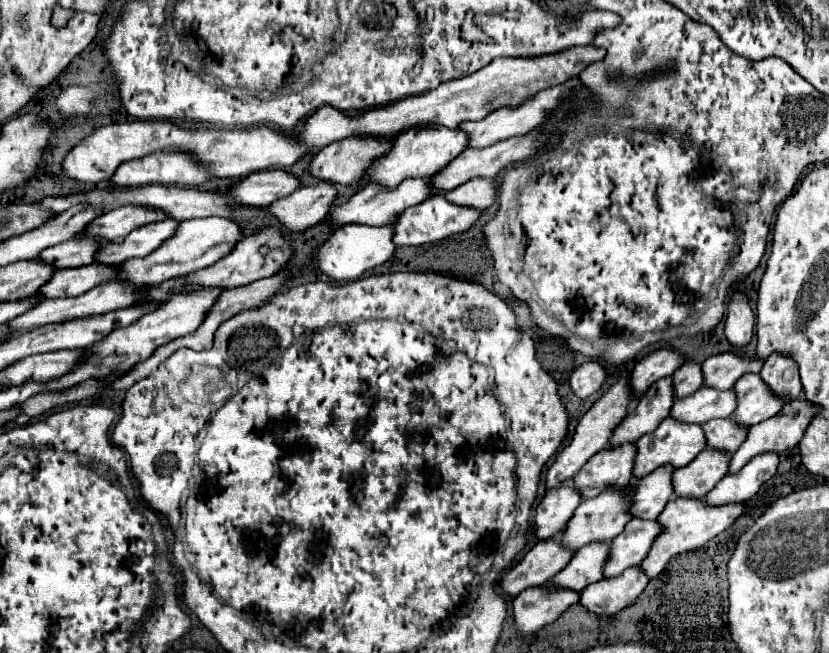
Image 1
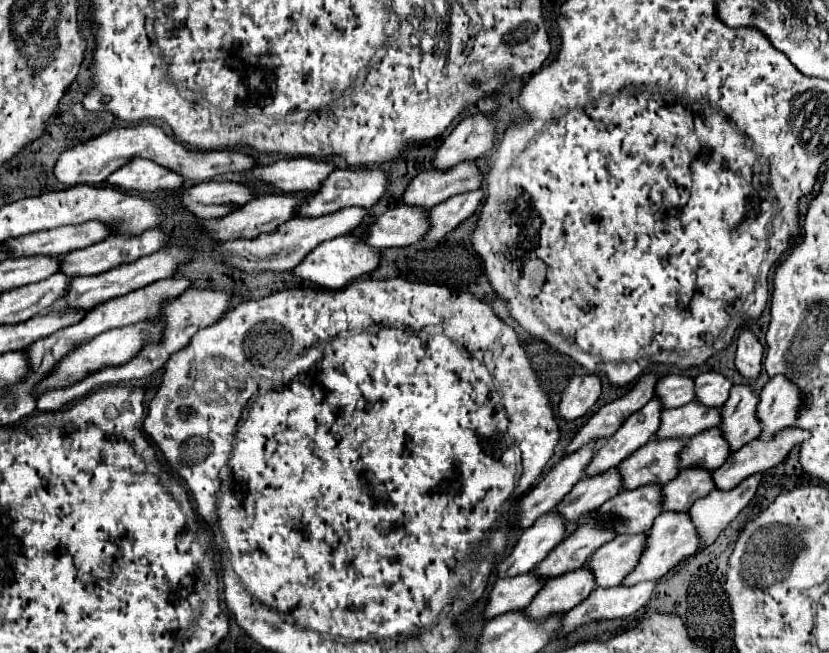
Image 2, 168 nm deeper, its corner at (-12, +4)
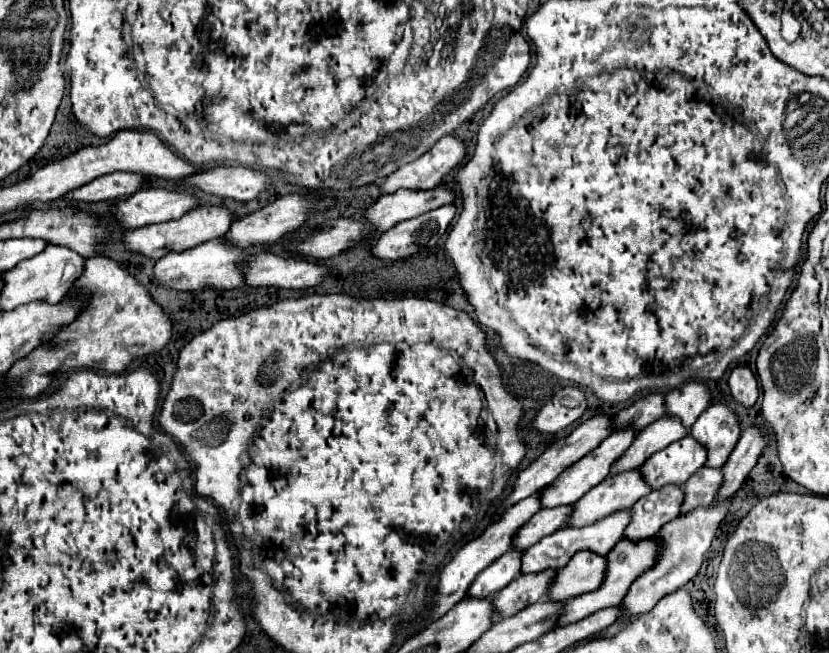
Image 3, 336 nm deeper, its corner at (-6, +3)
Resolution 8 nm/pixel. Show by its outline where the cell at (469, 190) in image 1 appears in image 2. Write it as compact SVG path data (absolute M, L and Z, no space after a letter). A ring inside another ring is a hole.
M477 189L477 191L453 195L445 203L439 203L437 207L433 207L431 215L429 215L431 233L425 237L425 241L433 241L433 239L445 237L461 221L471 217L477 211L481 201L483 201L483 189Z

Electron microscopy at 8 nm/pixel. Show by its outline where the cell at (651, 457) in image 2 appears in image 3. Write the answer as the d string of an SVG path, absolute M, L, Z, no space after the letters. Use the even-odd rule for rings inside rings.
M629 470L617 476L609 474L607 480L591 488L591 492L573 504L569 520L563 524L563 528L583 528L613 512L629 510L639 498L647 496L649 492L651 488L643 484L643 476L639 476L637 470Z

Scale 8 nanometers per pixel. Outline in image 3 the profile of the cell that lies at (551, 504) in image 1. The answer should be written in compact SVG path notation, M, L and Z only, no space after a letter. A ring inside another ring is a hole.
M509 550L505 552L499 560L495 560L489 568L485 568L469 586L467 596L473 598L491 598L495 592L503 590L517 574L519 574L519 564L521 564L521 554Z

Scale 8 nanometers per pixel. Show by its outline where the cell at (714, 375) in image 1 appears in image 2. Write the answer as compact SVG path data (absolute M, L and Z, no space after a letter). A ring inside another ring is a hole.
M707 371L695 377L695 393L697 401L707 407L721 407L725 399L729 399L729 391L733 381L717 371Z

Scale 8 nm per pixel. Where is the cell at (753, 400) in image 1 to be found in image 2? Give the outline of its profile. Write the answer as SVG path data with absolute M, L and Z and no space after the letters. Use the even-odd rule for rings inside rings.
M735 385L727 403L723 405L723 421L721 429L725 439L729 441L731 453L741 449L749 439L755 439L763 425L757 417L759 395L751 385Z

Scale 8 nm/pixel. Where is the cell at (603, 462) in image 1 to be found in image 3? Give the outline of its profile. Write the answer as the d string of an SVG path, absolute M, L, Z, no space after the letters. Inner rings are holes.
M559 506L559 508L543 508L539 510L529 522L525 522L513 542L511 548L519 548L519 552L531 548L533 544L537 544L541 538L553 534L555 530L559 530L563 526L563 520L567 520L567 512L571 510L571 506Z

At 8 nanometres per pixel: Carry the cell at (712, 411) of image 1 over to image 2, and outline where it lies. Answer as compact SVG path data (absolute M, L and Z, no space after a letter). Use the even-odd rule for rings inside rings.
M697 401L661 413L661 429L657 437L693 437L721 423L721 407L705 407Z

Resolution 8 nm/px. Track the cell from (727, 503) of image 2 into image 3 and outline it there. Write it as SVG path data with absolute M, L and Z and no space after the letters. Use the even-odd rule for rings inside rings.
M727 500L727 504L723 504L723 508L697 508L695 512L691 512L691 516L679 516L675 520L671 520L669 524L665 524L655 538L661 542L661 552L655 560L655 566L649 568L647 572L643 572L629 588L627 596L621 602L623 608L623 616L641 616L647 614L661 598L663 594L669 594L671 590L677 590L681 586L685 586L701 568L705 552L711 546L711 540L715 538L715 532L721 524L721 520L727 514L731 500Z

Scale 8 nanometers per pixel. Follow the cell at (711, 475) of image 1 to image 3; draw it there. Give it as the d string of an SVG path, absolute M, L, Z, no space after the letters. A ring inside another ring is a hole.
M667 486L643 496L631 508L631 522L627 524L623 538L641 542L655 536L663 524L679 516L679 500L683 500L683 490L679 486Z

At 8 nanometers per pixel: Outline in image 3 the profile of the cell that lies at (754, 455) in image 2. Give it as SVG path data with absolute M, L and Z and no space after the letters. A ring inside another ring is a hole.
M699 468L687 484L683 484L683 504L681 504L681 514L689 514L691 510L699 506L709 506L711 500L715 498L715 492L719 490L719 484L723 482L723 476L719 476L721 468Z

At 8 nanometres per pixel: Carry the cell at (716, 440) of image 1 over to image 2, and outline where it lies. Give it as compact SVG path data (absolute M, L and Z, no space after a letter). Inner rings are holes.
M711 427L703 431L701 435L695 435L689 439L685 451L681 451L681 469L685 467L705 467L705 469L717 469L729 459L729 443L723 437L723 431L719 427Z

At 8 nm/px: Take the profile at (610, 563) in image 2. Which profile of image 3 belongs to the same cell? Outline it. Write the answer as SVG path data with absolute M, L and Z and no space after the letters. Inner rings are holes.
M579 552L563 568L559 568L549 584L547 596L551 602L565 602L573 596L593 592L603 582L605 558L593 552Z

